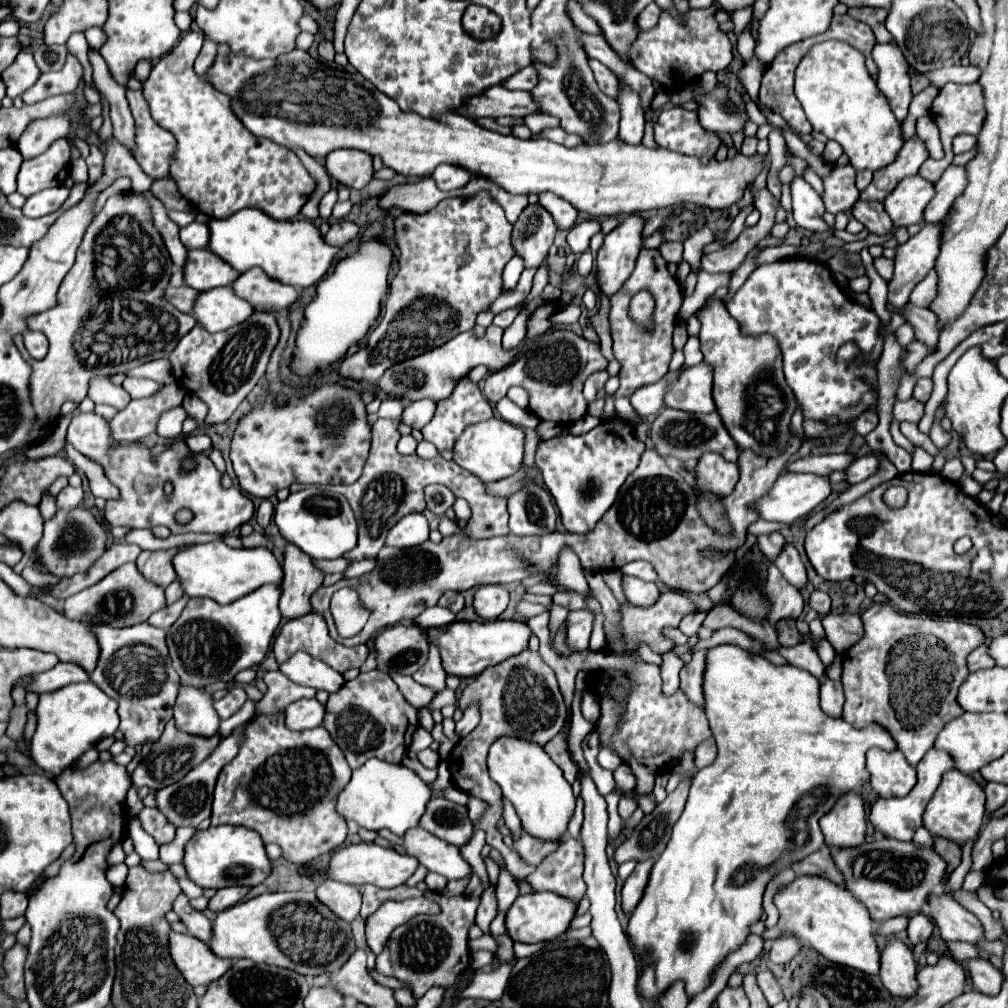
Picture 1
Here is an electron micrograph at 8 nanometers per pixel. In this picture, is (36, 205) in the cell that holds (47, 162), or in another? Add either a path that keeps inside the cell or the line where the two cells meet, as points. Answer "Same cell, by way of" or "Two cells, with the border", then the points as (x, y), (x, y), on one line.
Two cells, with the border (27, 197), (32, 196), (37, 192), (45, 191), (49, 188), (54, 188), (57, 186), (67, 184)

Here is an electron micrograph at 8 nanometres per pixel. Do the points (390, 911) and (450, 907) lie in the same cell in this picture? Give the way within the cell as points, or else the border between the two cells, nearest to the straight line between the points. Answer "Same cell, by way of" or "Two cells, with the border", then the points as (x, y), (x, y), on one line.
Two cells, with the border (388, 939), (395, 928), (401, 927), (401, 924), (406, 924), (415, 916), (437, 915), (440, 912), (440, 906), (432, 898)

